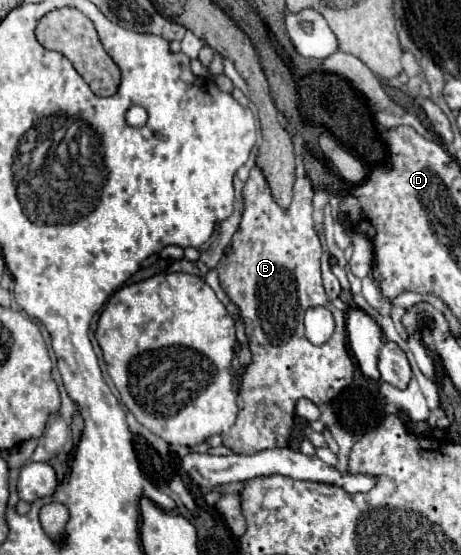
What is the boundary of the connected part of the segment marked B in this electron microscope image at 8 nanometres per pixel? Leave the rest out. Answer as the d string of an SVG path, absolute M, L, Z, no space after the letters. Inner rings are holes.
M254 166L242 190L242 196L244 196L244 212L242 212L242 222L232 236L232 252L218 262L216 270L222 290L238 306L240 316L244 320L252 362L246 366L238 390L238 408L240 408L238 420L228 432L222 432L220 436L222 436L222 446L230 448L234 454L256 454L265 449L289 446L294 428L296 402L300 398L308 398L320 406L340 396L340 392L352 384L354 362L348 354L344 312L338 310L326 298L322 286L322 276L320 276L322 248L312 220L314 190L310 180L308 178L296 180L294 200L288 210L282 210L274 202L262 170ZM310 306L326 306L334 316L335 332L322 346L315 346L304 336L304 324L302 324L304 318L300 310L308 310Z

